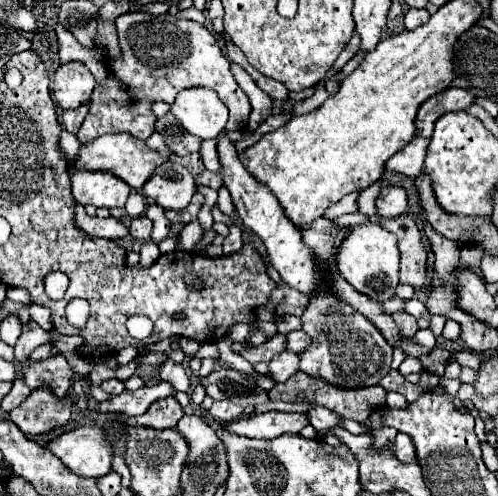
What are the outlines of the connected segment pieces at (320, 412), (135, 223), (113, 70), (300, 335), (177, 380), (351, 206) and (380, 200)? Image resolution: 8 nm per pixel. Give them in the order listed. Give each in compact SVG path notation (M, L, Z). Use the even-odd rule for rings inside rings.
M314 406L310 412L310 424L316 428L316 430L332 430L334 426L340 426L340 422L344 422L342 416L338 416L336 412L324 408L324 406Z
M138 216L130 222L128 226L130 230L130 236L138 242L148 242L150 240L150 232L152 232L152 222L146 218L146 216Z
M126 12L116 18L116 30L118 30L119 45L122 46L122 58L114 63L111 62L108 66L108 78L96 84L91 96L88 116L84 118L78 132L80 142L90 142L90 138L98 138L108 132L128 132L138 140L146 140L152 134L154 122L156 122L151 109L152 102L160 100L160 102L172 104L180 90L194 88L194 86L216 90L220 100L228 106L230 110L230 120L226 124L228 132L246 130L248 116L250 116L248 96L236 84L230 72L230 62L222 54L216 36L206 26L200 26L198 22L190 22L190 20L178 20L178 18L156 18L146 12Z
M292 330L292 332L286 334L286 346L284 348L300 354L308 344L310 344L310 338L302 330Z
M166 358L160 366L158 366L158 376L172 382L172 386L176 386L176 390L188 390L190 388L190 380L188 374L184 372L182 364L174 362L172 358Z
M352 192L352 194L346 194L336 206L330 206L326 210L324 216L328 218L334 218L334 216L342 216L342 214L352 214L352 212L358 212L358 194L360 192Z
M384 186L380 196L376 198L378 214L384 218L396 218L408 208L408 194L400 186Z

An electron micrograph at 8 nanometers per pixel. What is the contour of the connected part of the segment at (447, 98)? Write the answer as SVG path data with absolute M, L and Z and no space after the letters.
M446 88L444 92L438 92L430 96L422 106L418 108L416 114L416 136L430 138L432 136L432 126L440 114L452 112L452 110L466 110L472 104L474 96L468 94L462 88Z

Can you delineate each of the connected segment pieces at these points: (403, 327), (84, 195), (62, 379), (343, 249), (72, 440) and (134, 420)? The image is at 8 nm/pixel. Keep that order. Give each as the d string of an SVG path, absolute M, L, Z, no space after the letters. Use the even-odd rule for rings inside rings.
M394 312L392 314L392 320L396 322L396 326L400 328L400 332L404 336L414 336L418 332L418 324L416 324L416 318L408 312Z
M104 172L72 174L72 196L76 204L92 204L96 208L124 208L130 186L120 178Z
M64 354L58 358L46 358L40 362L32 362L26 358L22 362L22 376L24 384L30 388L36 386L52 386L56 396L64 396L72 386L72 366Z
M370 222L362 226L354 226L348 234L348 238L342 242L338 252L338 270L340 274L362 294L374 298L374 300L386 300L394 296L394 290L398 286L398 270L400 270L400 254L398 254L398 242L396 236L392 236L388 230L384 230L380 224Z
M80 426L68 430L48 442L42 442L68 470L78 476L104 476L112 468L112 446L96 426Z
M162 398L160 402L154 402L144 414L126 418L126 424L136 424L136 426L152 426L152 428L176 428L178 420L184 416L182 406L178 400L172 398Z

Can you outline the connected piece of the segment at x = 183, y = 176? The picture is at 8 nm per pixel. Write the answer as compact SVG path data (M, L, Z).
M164 162L162 166L156 166L150 180L142 186L142 192L162 208L180 210L188 206L194 196L196 182L184 166Z

